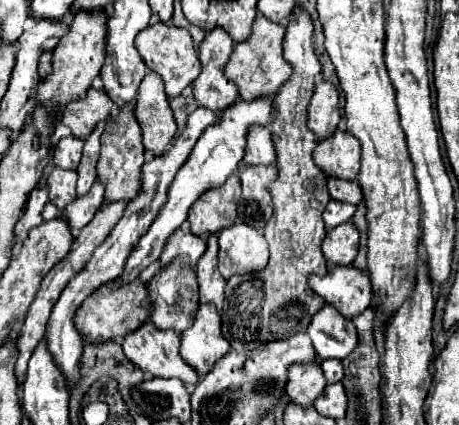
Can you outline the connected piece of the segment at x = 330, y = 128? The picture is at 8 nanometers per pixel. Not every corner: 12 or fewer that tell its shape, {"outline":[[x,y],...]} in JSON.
{"outline":[[320,80],[308,104],[308,124],[318,138],[336,130],[340,94]]}

